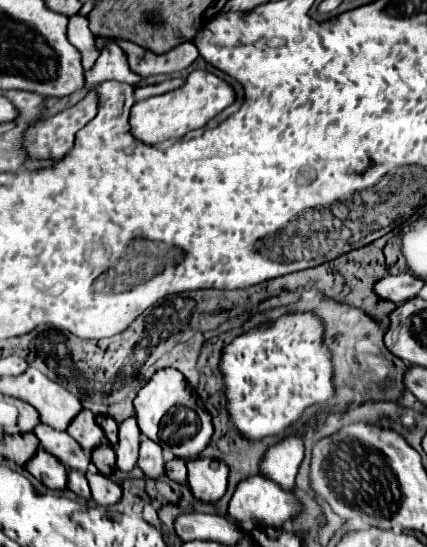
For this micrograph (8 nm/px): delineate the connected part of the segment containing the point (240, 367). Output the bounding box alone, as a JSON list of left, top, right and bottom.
[220,313,334,439]

